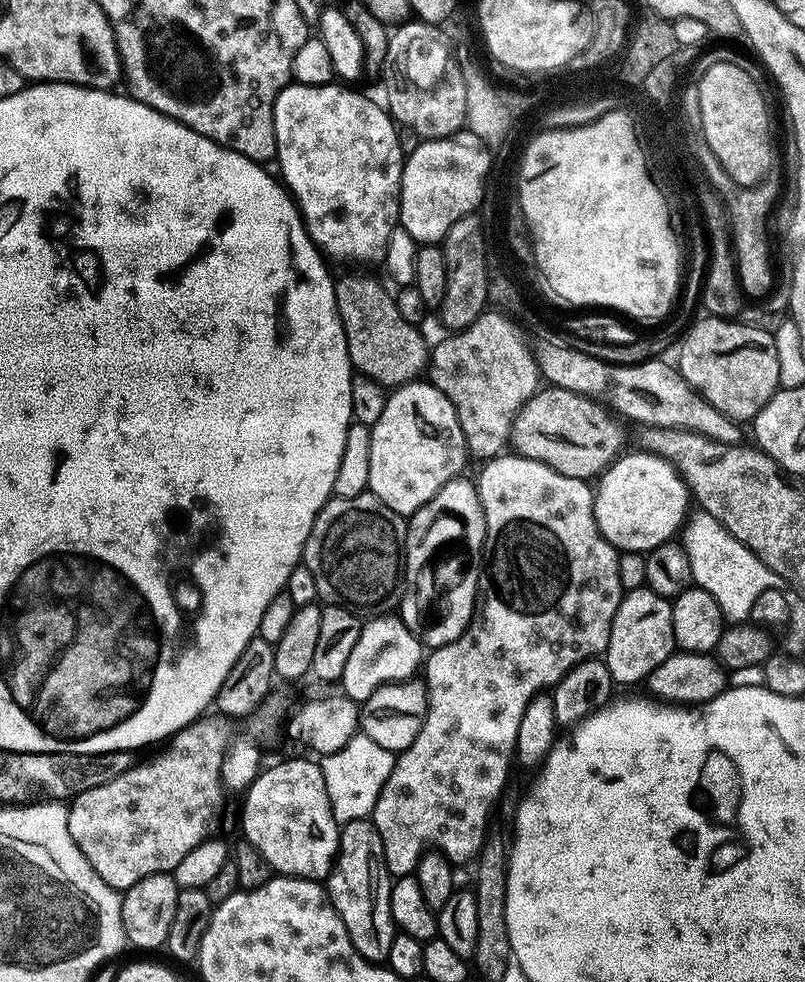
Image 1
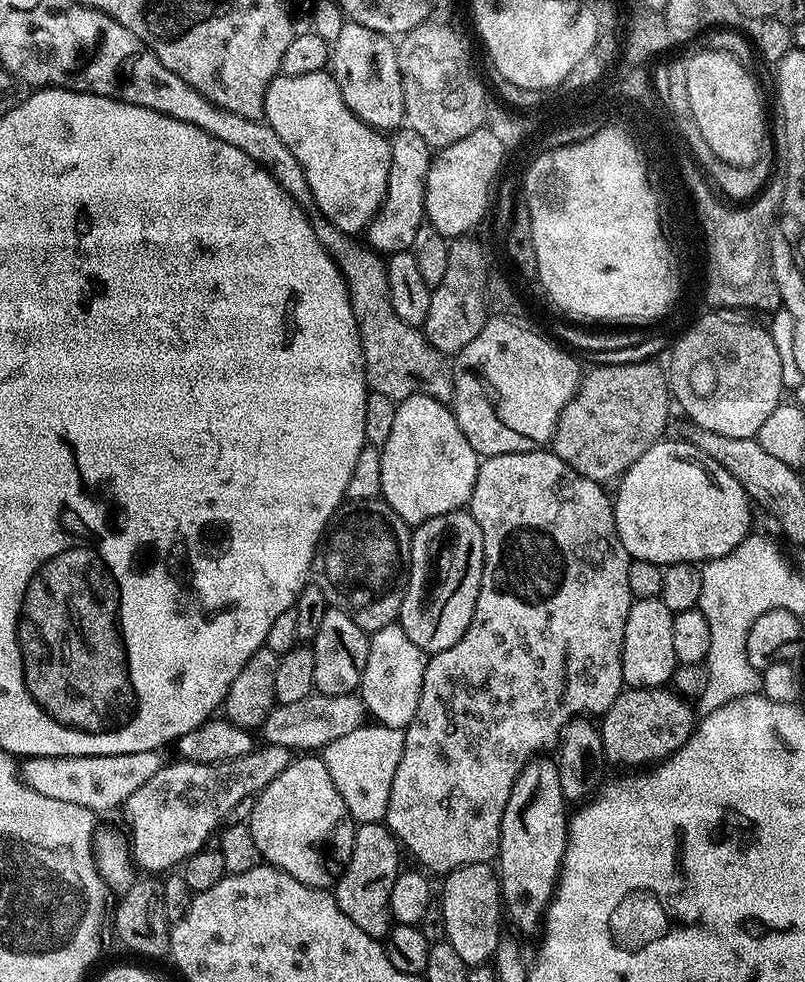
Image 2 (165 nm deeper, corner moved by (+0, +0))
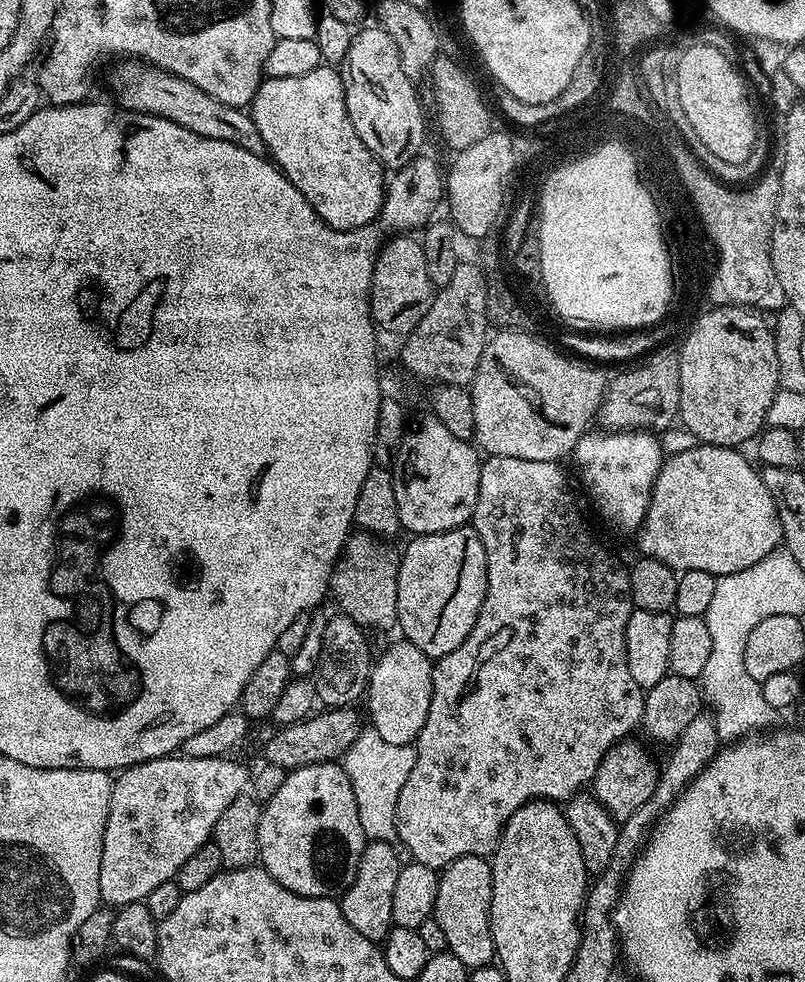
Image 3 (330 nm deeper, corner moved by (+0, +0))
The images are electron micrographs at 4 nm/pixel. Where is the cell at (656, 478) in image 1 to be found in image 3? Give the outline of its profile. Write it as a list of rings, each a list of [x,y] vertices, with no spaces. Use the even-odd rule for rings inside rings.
[[[697,443],[695,447],[684,448],[681,452],[674,453],[673,456],[671,453],[665,459],[664,465],[660,467],[660,473],[652,487],[652,497],[650,498],[650,506],[646,510],[644,525],[638,529],[641,548],[639,551],[643,555],[654,557],[658,562],[666,562],[666,566],[676,569],[677,573],[686,570],[706,570],[706,574],[719,578],[726,574],[734,574],[738,570],[746,570],[746,566],[754,566],[754,562],[760,562],[771,552],[777,551],[782,544],[782,529],[778,510],[774,506],[774,498],[770,494],[770,490],[766,490],[766,482],[762,482],[757,465],[751,459],[748,461],[743,456],[743,451],[735,448],[719,448],[713,444]]]

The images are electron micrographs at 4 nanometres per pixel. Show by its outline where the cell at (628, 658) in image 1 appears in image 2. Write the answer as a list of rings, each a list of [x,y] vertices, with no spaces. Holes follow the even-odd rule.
[[[659,598],[633,603],[626,618],[626,634],[622,638],[622,674],[627,687],[662,688],[673,679],[677,667],[673,615]]]

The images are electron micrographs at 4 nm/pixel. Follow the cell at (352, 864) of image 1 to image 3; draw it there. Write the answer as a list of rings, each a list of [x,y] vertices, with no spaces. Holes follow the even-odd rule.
[[[368,840],[362,850],[362,858],[358,862],[358,874],[354,874],[354,882],[338,900],[346,922],[350,922],[350,926],[354,926],[358,934],[377,942],[383,942],[394,927],[392,923],[394,886],[398,883],[398,874],[402,867],[399,855],[401,856],[401,853],[397,845]]]

